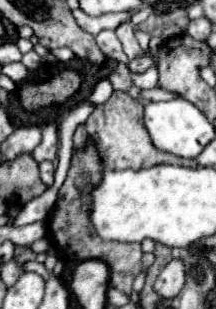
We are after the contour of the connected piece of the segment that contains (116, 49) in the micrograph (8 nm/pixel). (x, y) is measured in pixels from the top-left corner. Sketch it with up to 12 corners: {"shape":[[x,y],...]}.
{"shape":[[101,31],[95,37],[109,59],[129,65],[115,31]]}

